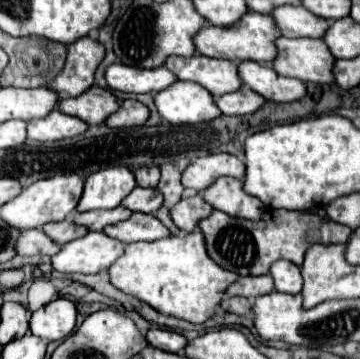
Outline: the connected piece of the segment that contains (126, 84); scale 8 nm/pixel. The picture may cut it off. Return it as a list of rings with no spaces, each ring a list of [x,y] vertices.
[[[114,63],[104,73],[106,83],[114,91],[122,93],[156,93],[166,89],[170,83],[178,81],[166,67],[158,69],[138,69]]]

